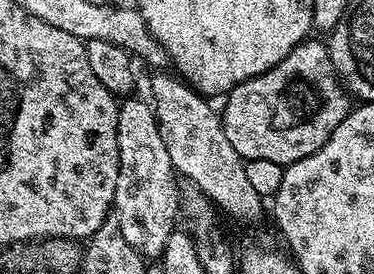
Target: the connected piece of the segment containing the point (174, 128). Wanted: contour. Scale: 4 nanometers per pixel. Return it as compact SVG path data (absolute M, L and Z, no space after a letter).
M163 71L154 72L151 79L151 99L155 110L155 118L158 119L158 129L161 137L165 139L166 151L169 152L170 161L176 172L183 178L187 177L204 196L212 201L212 204L220 212L227 212L241 221L257 221L263 213L264 198L257 194L246 176L246 160L240 155L233 143L226 138L222 116L206 102L202 94L192 89L188 83L176 76L163 74Z

